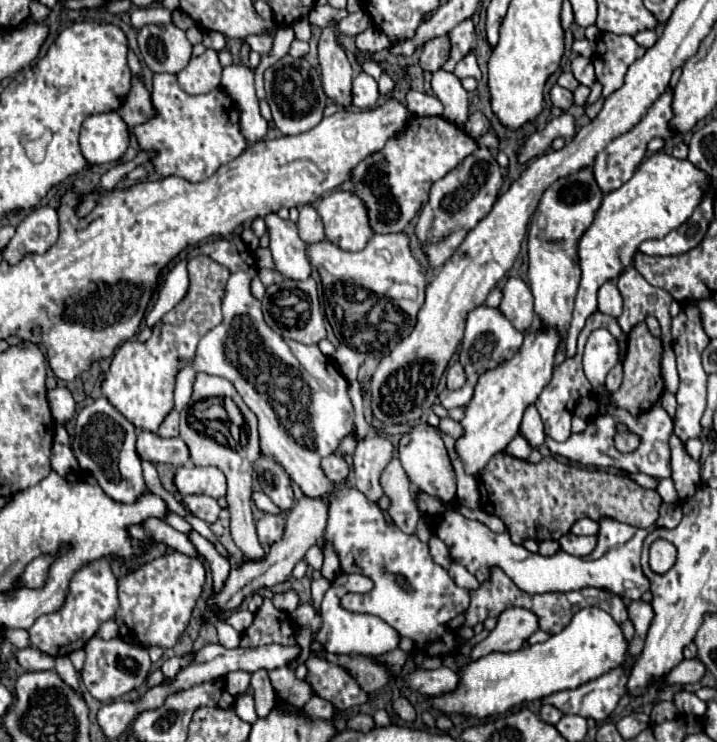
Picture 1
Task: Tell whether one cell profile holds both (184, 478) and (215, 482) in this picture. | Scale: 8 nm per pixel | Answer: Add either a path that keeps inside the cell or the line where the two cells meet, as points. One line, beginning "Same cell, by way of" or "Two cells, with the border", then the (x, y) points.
Same cell, by way of (205, 472)

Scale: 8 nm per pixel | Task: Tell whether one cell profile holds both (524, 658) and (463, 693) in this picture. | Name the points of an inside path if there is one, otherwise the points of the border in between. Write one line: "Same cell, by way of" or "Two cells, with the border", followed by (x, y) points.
Same cell, by way of (523, 665), (497, 694)

